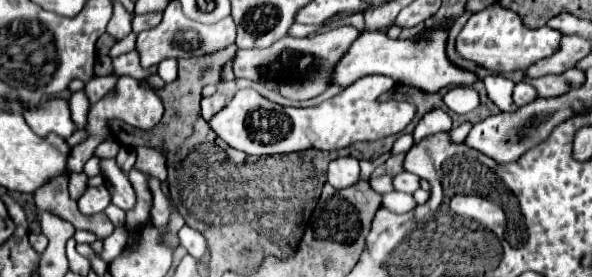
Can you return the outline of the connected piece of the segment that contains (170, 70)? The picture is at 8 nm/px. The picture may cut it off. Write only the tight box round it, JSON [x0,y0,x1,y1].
[158,58,178,84]

